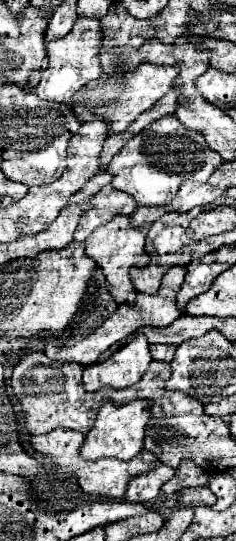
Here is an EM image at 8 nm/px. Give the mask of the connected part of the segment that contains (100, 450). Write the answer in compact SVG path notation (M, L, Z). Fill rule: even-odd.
M133 400L123 406L113 406L111 402L105 402L97 414L97 420L89 434L85 436L85 442L81 446L81 456L85 460L99 460L99 458L119 458L119 460L131 460L143 450L143 438L145 438L145 426L149 420L149 402L147 400Z

